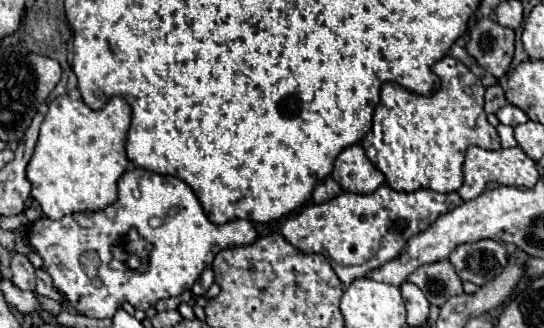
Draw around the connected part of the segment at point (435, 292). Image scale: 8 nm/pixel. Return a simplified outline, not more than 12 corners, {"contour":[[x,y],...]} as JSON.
{"contour":[[448,259],[418,267],[408,281],[432,305],[462,293]]}

